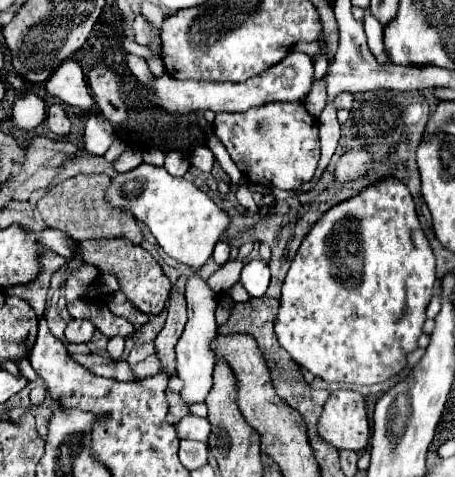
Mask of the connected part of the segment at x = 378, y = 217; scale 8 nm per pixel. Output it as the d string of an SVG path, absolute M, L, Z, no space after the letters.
M384 177L368 187L364 187L358 195L336 203L332 209L328 209L314 225L312 229L306 233L290 269L288 275L284 279L282 285L282 299L280 299L280 311L278 311L278 319L276 319L276 335L280 339L280 345L290 353L290 357L306 367L312 375L332 383L332 381L344 381L344 383L358 383L358 385L374 385L374 383L382 383L388 377L404 371L406 361L404 357L414 351L418 345L418 337L422 335L422 325L426 321L426 307L430 303L430 297L434 293L434 283L436 283L436 265L434 265L434 253L430 249L430 243L420 227L418 215L416 215L416 205L414 205L414 197L410 195L408 187L398 181L396 177Z

